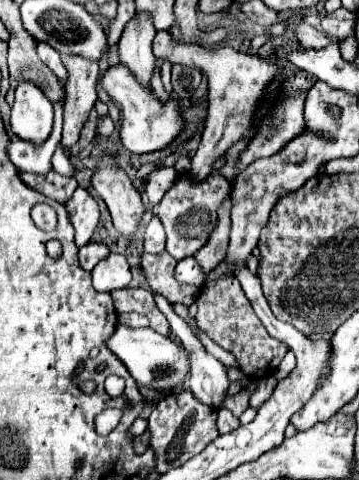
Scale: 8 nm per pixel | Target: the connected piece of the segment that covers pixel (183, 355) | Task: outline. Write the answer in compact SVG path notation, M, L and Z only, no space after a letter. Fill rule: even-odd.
M117 325L105 345L111 353L117 355L117 359L121 359L133 379L149 391L163 391L169 387L175 389L185 381L185 375L189 371L189 353L175 339L163 337L149 327L131 329L127 325Z

